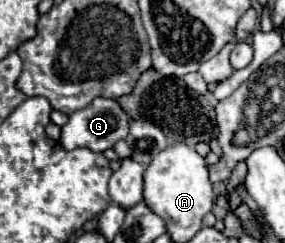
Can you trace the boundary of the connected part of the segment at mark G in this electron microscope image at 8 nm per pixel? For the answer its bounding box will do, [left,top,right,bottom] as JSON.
[59,98,128,152]

